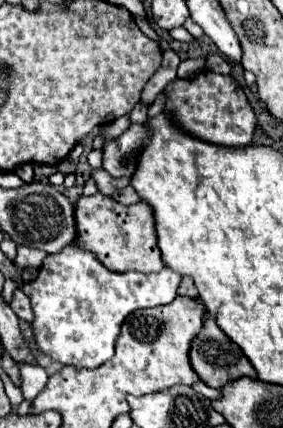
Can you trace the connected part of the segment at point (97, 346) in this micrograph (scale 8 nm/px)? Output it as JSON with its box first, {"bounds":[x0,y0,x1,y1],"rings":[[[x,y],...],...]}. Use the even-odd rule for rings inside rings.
{"bounds":[22,244,182,368],"rings":[[[70,244],[62,252],[46,256],[40,274],[22,286],[34,310],[36,348],[64,366],[98,368],[114,356],[114,344],[126,316],[140,308],[170,304],[180,280],[182,276],[170,268],[156,274],[112,272],[94,258],[94,252]]]}

